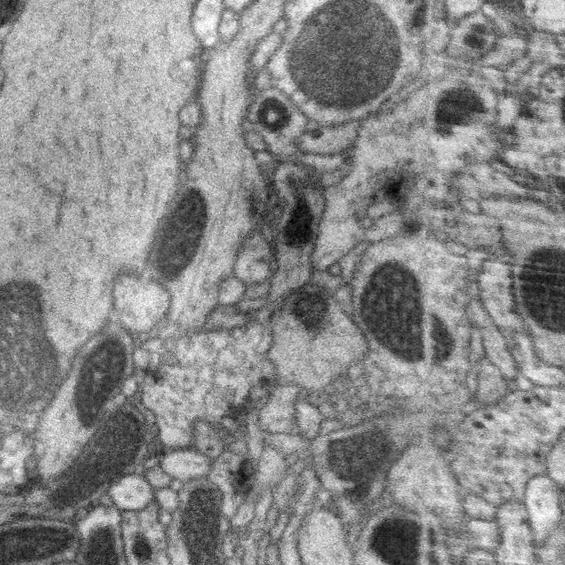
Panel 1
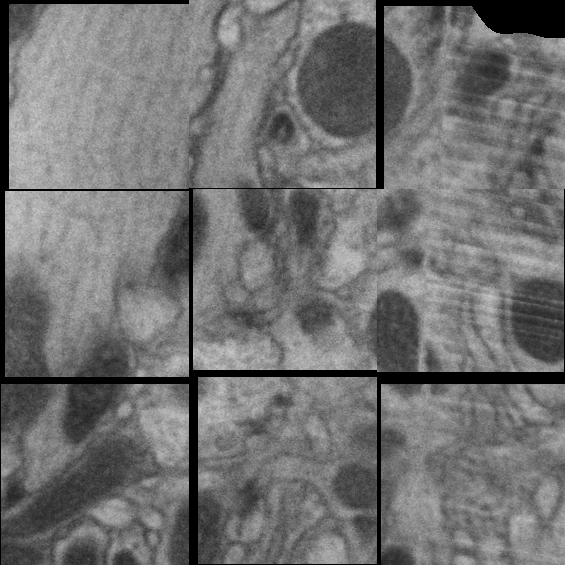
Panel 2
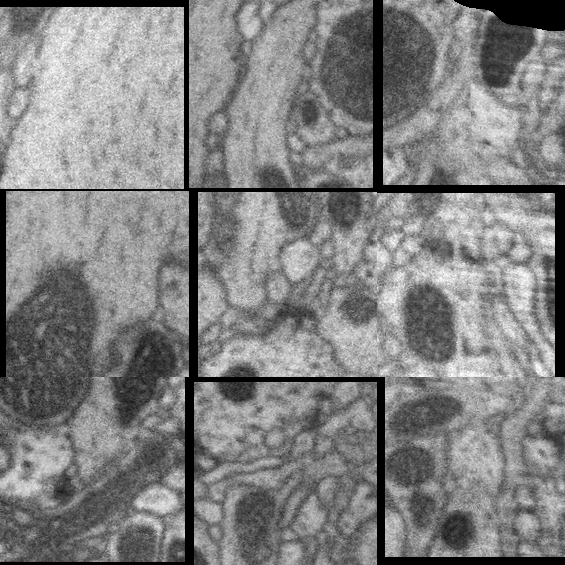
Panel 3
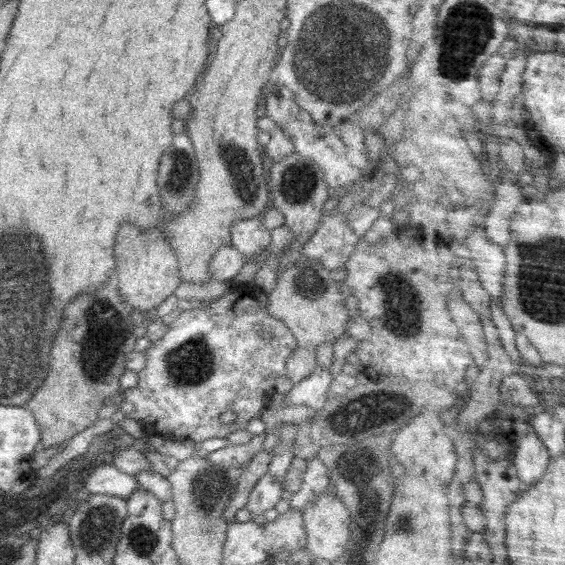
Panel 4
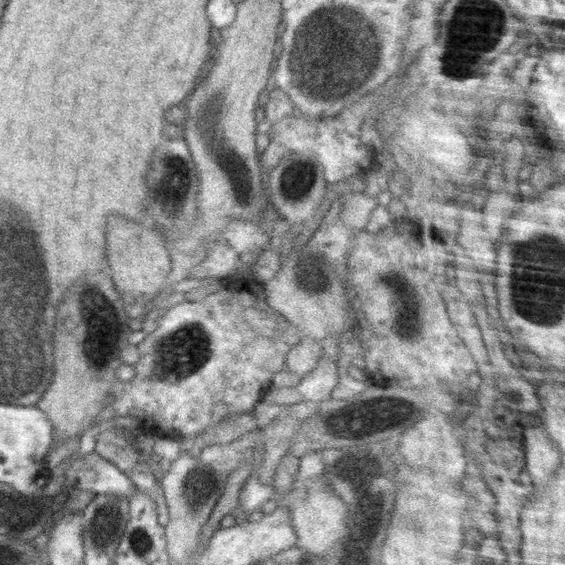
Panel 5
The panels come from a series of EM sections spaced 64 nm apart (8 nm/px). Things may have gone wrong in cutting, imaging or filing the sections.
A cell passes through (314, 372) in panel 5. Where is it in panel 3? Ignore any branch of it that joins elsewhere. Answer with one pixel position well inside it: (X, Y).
(359, 416)

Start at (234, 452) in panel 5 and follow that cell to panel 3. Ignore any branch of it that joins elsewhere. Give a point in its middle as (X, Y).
(268, 479)

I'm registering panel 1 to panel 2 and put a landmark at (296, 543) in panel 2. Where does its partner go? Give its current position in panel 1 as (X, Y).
(288, 519)

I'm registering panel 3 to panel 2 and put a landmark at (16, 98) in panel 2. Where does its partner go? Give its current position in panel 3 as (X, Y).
(30, 109)

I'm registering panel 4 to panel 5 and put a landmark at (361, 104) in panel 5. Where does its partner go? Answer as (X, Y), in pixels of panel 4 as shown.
(368, 106)

